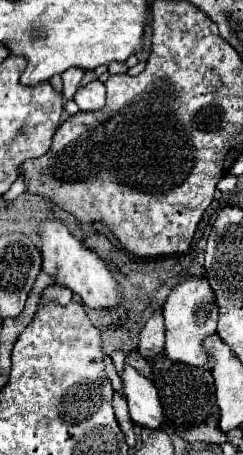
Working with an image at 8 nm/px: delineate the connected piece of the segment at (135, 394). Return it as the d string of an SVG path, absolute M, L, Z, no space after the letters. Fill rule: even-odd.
M125 366L125 372L121 376L125 398L129 402L131 420L135 424L141 424L145 428L157 430L163 422L163 408L159 402L157 388L151 380L141 376L133 366Z

